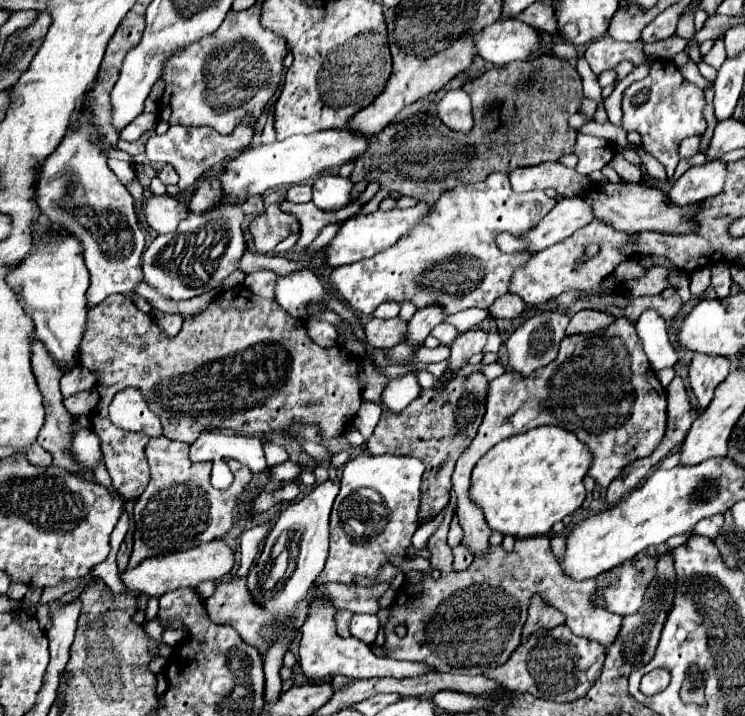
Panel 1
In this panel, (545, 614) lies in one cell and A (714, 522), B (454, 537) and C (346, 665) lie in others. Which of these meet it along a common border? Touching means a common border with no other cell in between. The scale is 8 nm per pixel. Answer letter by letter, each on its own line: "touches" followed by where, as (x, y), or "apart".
A: apart
B: apart
C: apart

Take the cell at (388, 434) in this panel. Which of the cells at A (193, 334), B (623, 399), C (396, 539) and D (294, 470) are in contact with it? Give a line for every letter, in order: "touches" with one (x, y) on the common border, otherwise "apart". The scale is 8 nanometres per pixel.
A: touches (358, 380)
B: touches (473, 438)
C: touches (422, 475)
D: apart

